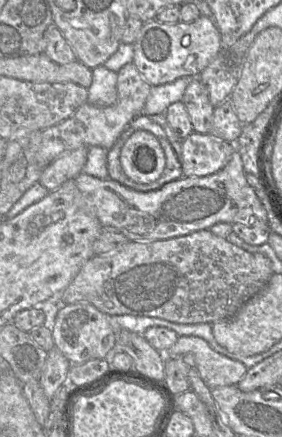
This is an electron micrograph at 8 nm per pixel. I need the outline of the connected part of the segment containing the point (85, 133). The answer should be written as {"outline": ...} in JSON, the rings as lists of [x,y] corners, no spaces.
{"outline":[[[127,63],[117,72],[117,101],[110,106],[97,106],[83,103],[68,119],[41,131],[41,142],[35,153],[34,163],[45,168],[55,158],[66,151],[82,146],[100,146],[110,150],[123,127],[134,117],[143,114],[143,108],[151,90],[136,66]]]}

